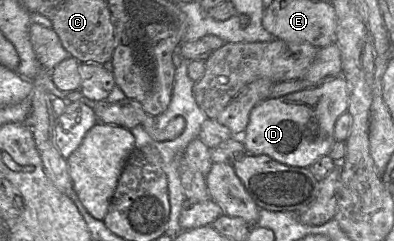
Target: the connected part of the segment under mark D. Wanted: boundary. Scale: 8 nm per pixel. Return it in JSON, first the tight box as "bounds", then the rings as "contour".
{"bounds":[239,76,348,168],"contour":[[[339,76],[315,87],[259,102],[250,111],[247,127],[239,138],[246,154],[268,155],[288,166],[308,168],[329,153],[335,141],[335,123],[348,106],[348,85]]]}

